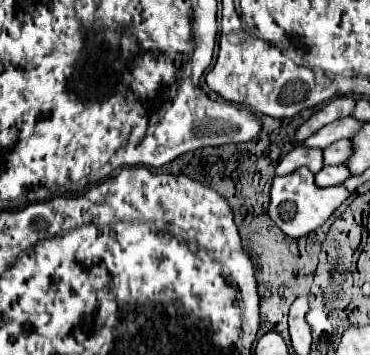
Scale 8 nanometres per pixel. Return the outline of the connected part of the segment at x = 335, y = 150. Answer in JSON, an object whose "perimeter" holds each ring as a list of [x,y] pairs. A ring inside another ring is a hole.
{"perimeter":[[[339,139],[337,143],[331,143],[323,149],[323,163],[325,165],[341,165],[351,155],[351,143],[349,139]]]}

